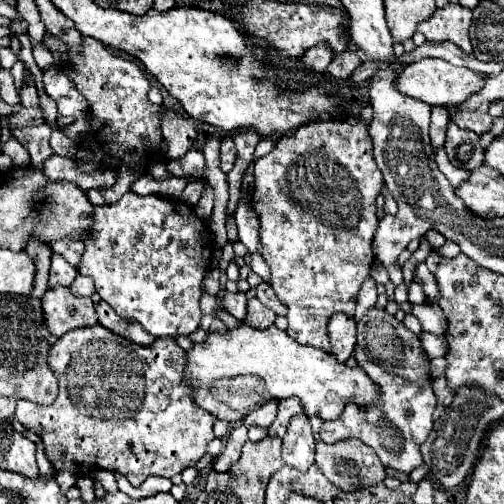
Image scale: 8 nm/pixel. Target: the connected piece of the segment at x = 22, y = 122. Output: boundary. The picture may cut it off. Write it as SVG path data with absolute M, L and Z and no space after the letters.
M21 108L17 114L11 114L7 122L17 126L39 126L45 124L45 114L41 108Z

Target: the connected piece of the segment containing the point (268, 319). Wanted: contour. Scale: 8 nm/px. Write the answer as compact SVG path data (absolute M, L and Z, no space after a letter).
M257 298L248 300L245 324L253 326L253 328L269 328L275 322L275 318L277 316L269 308L265 308Z

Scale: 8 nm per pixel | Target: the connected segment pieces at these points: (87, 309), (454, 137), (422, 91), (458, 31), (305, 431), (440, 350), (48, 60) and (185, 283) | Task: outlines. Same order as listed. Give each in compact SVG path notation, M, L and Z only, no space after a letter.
M53 286L41 298L45 326L53 336L63 336L73 328L97 324L97 314L91 298L75 296L67 286Z
M449 122L447 128L445 150L451 164L457 168L473 172L483 164L483 146L479 142L479 136L469 130L461 130L453 122Z
M423 58L413 62L411 66L405 66L399 76L397 76L397 88L411 96L417 98L429 106L447 106L447 108L455 108L459 104L463 104L463 100L467 100L471 94L479 92L485 86L485 78L487 74L479 74L475 70L469 68L461 68L461 66L453 66L445 60L437 60L437 58Z
M447 4L445 8L437 8L431 18L419 24L419 32L425 34L429 42L453 42L465 54L471 54L471 40L469 40L469 26L473 14L469 8L461 4Z
M305 414L291 418L289 430L283 436L283 462L301 472L307 472L315 462L315 438Z
M419 334L421 342L423 342L423 348L427 352L429 358L437 358L437 356L445 356L447 354L447 342L445 342L445 336L435 336L435 334Z
M31 40L31 48L33 48L33 58L35 58L35 62L37 62L37 66L39 68L49 68L51 64L53 64L53 56L51 56L51 52L45 48L45 44L43 42L33 42Z
M127 192L115 204L97 206L93 216L95 234L85 240L85 254L77 272L93 278L95 290L119 316L139 322L155 338L189 336L197 330L203 316L199 310L199 300L203 296L201 280L211 262L211 242L207 224L197 218L193 208L155 194L137 196L135 192Z

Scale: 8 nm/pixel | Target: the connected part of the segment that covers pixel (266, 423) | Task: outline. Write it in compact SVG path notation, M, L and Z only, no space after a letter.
M271 398L269 402L265 402L261 408L257 408L255 412L251 412L245 418L245 426L263 426L263 428L269 428L273 424L273 420L275 420L279 402L281 400L277 400L277 398Z

